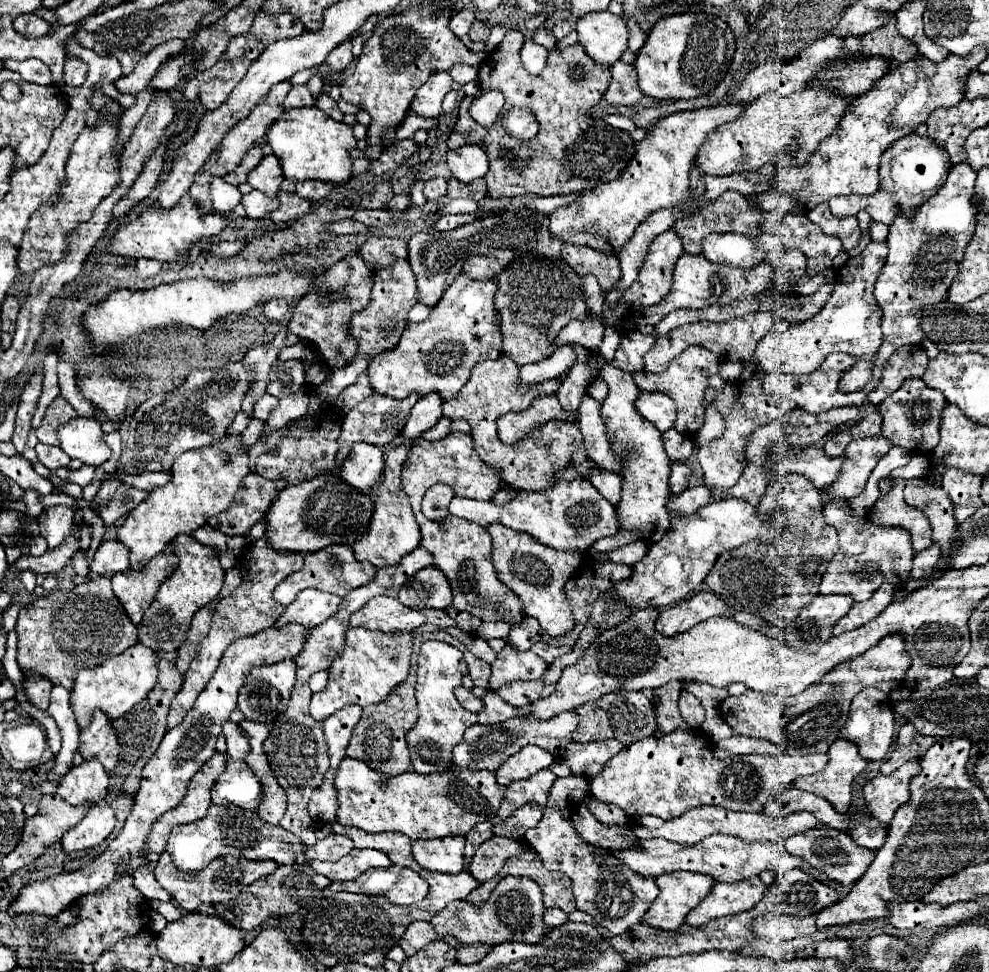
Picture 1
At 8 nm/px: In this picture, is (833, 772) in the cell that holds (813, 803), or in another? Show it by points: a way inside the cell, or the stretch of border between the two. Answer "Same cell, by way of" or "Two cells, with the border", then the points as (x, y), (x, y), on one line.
Two cells, with the border (793, 786), (810, 793), (815, 793), (818, 797), (826, 799), (838, 813), (849, 814)

